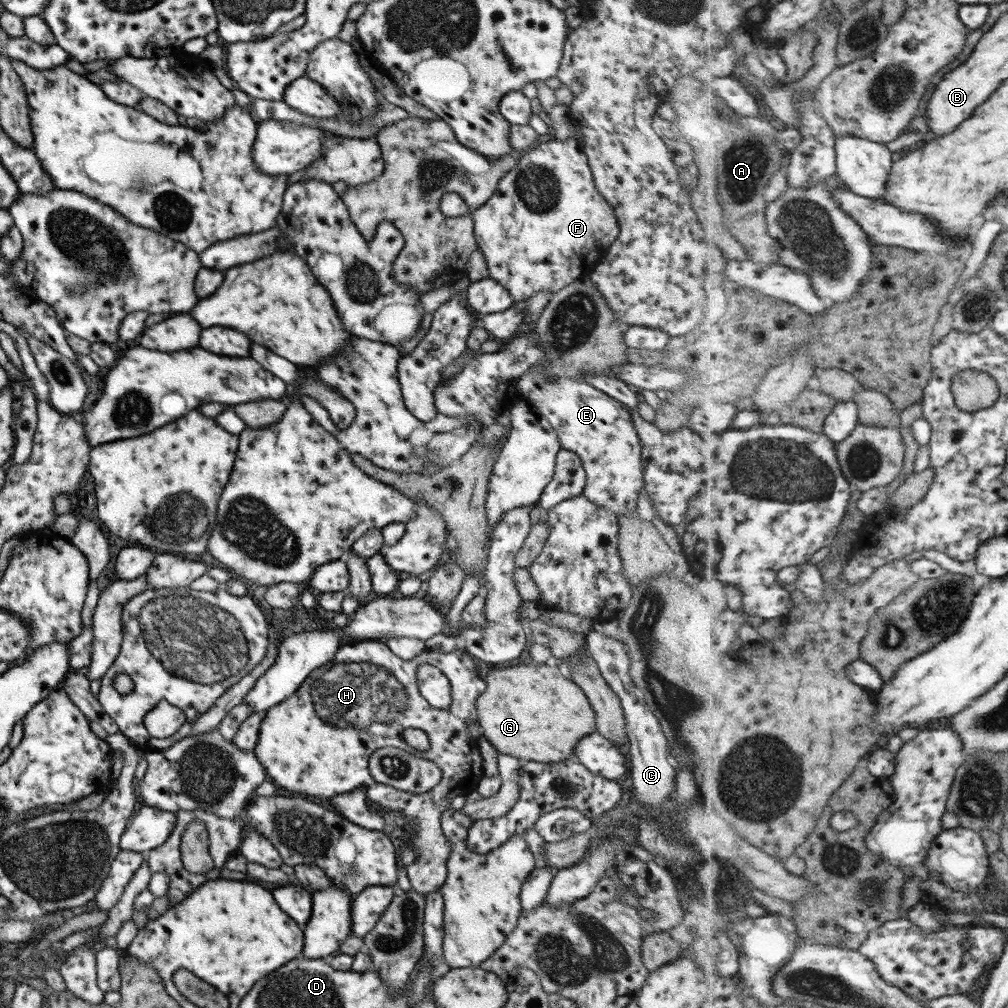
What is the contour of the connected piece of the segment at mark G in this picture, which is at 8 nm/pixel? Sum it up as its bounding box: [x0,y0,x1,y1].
[475,662,593,763]

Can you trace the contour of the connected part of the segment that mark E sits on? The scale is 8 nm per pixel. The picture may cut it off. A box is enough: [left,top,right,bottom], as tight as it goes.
[515,368,644,518]

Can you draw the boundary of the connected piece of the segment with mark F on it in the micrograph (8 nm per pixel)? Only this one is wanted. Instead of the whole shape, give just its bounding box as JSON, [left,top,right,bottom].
[470,116,619,305]

